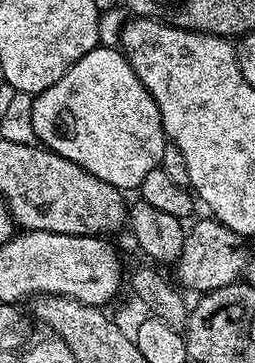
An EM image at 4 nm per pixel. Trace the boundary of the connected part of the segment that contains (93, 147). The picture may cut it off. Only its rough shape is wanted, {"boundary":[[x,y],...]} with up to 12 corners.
{"boundary":[[117,47],[33,97],[46,148],[141,189],[168,137]]}

